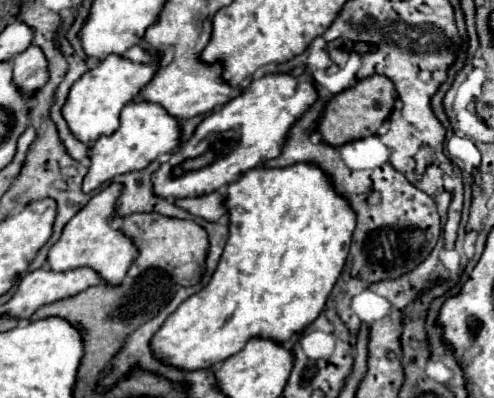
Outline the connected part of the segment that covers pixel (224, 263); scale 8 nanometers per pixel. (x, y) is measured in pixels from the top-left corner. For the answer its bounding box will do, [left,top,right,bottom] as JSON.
[152,162,356,370]

